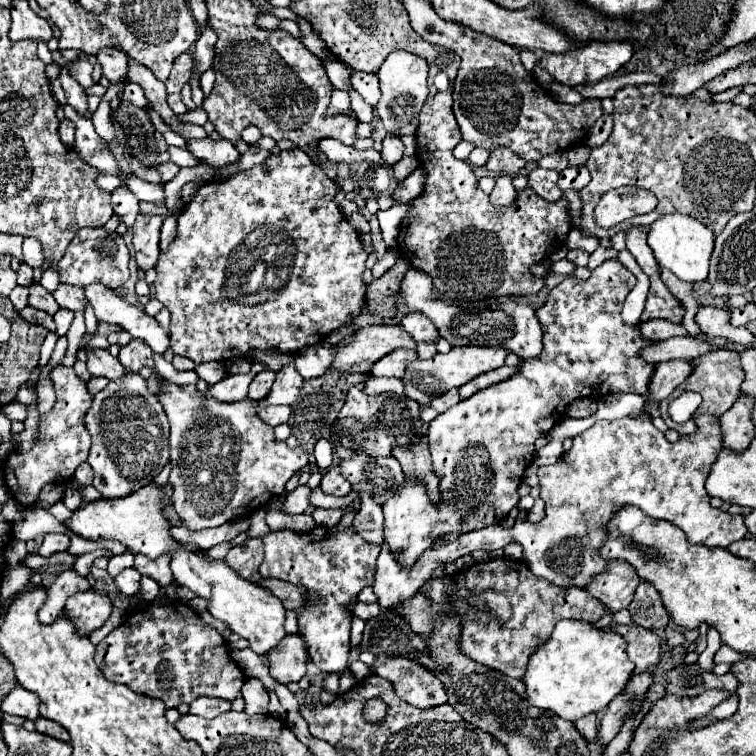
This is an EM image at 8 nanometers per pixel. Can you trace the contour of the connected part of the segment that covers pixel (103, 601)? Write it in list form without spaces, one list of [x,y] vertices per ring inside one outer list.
[[[93,590],[75,594],[65,604],[65,616],[75,624],[79,636],[89,636],[93,630],[101,628],[107,622],[111,610],[111,600]]]

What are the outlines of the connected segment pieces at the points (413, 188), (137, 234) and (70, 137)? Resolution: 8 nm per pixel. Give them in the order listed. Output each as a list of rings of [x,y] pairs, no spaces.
[[[417,168],[407,180],[403,180],[403,182],[393,190],[391,198],[393,198],[397,204],[415,200],[415,198],[423,192],[423,186],[425,186],[425,170],[423,170],[423,168]]]
[[[139,214],[133,224],[135,260],[141,270],[153,268],[159,258],[159,228],[161,228],[161,224],[163,224],[163,216],[143,216],[143,214]]]
[[[65,118],[65,120],[61,122],[61,126],[59,126],[59,136],[61,136],[61,142],[63,142],[65,146],[71,146],[71,144],[73,144],[73,140],[75,140],[75,124],[73,124],[69,118]]]

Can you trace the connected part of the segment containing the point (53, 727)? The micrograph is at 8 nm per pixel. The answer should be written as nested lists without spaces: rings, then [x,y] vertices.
[[[39,718],[39,720],[35,722],[35,730],[41,732],[41,734],[47,734],[47,736],[51,736],[51,738],[69,742],[69,732],[65,732],[65,728],[61,728],[61,726],[59,726],[57,722],[53,722],[53,720]]]

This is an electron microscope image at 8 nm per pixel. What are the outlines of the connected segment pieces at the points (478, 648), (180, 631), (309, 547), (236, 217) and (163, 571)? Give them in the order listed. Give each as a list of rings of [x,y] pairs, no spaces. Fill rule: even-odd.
[[[495,558],[489,562],[479,562],[473,564],[467,570],[461,570],[459,574],[469,574],[469,576],[485,576],[485,580],[461,580],[463,586],[473,592],[483,592],[487,588],[495,588],[497,592],[507,592],[509,600],[513,604],[513,618],[503,626],[495,618],[481,628],[477,624],[477,612],[467,606],[467,612],[461,612],[461,650],[475,662],[499,670],[505,676],[523,680],[525,668],[529,662],[529,656],[533,656],[533,648],[537,644],[543,644],[549,640],[557,620],[585,620],[585,622],[597,622],[605,614],[605,606],[589,596],[587,590],[581,588],[559,588],[555,584],[549,584],[547,580],[541,580],[529,572],[529,566],[521,562],[511,562],[507,558]],[[493,576],[493,580],[491,577]],[[509,576],[515,576],[515,580],[507,580]]]
[[[177,602],[177,604],[167,604],[167,606],[157,606],[149,604],[147,610],[143,612],[133,612],[127,616],[125,624],[115,628],[99,646],[95,652],[95,662],[99,670],[111,680],[111,682],[121,682],[129,686],[133,692],[159,698],[167,708],[175,708],[181,702],[191,704],[199,696],[209,696],[209,698],[221,698],[221,700],[235,700],[241,698],[241,686],[245,682],[243,670],[237,666],[237,662],[229,654],[229,646],[223,640],[223,636],[207,626],[201,616],[191,610],[187,604]]]
[[[315,526],[311,532],[269,532],[263,538],[265,560],[259,566],[263,578],[279,578],[301,586],[307,592],[307,602],[297,610],[299,634],[307,642],[313,664],[323,672],[341,672],[343,682],[355,682],[347,674],[349,664],[349,632],[351,632],[351,610],[349,604],[365,586],[373,586],[375,562],[379,546],[363,540],[353,526],[347,528],[325,528]]]
[[[281,150],[277,156],[269,156],[263,164],[253,166],[251,170],[237,172],[231,178],[215,180],[203,184],[193,200],[185,204],[185,208],[179,214],[179,230],[177,238],[169,244],[165,252],[161,252],[161,258],[157,262],[157,280],[155,280],[155,298],[171,312],[171,350],[179,356],[191,358],[195,364],[205,362],[223,362],[231,358],[255,358],[259,354],[295,354],[305,346],[319,344],[331,330],[337,330],[345,324],[351,324],[365,304],[365,284],[361,280],[361,274],[365,270],[367,252],[363,250],[359,232],[343,218],[339,204],[335,202],[335,196],[339,194],[337,184],[319,168],[315,166],[309,156],[299,150]]]
[[[135,554],[135,570],[141,574],[151,576],[159,582],[159,586],[167,586],[171,582],[171,568],[169,568],[169,556],[159,556],[149,560],[147,556]]]

